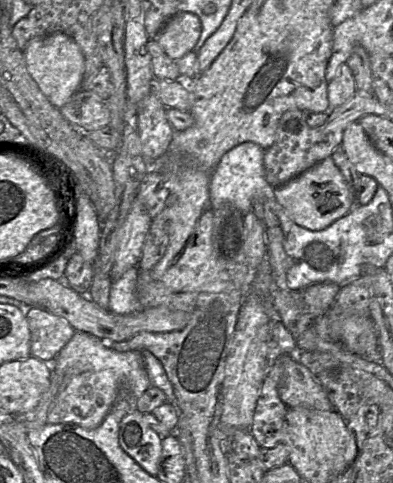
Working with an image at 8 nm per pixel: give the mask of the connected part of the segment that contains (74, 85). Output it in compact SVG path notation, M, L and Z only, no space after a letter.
M55 32L37 37L23 49L27 70L53 106L61 108L80 90L85 71L85 58L80 46L69 35Z

